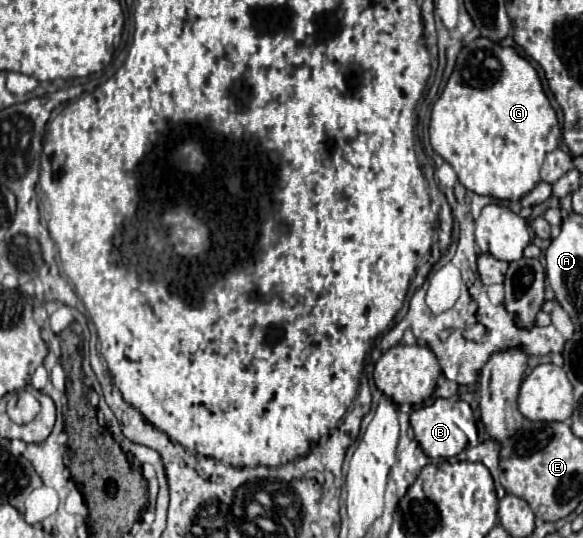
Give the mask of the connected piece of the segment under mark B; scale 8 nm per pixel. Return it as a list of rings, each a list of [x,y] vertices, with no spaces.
[[[458,396],[449,399],[438,398],[428,406],[416,408],[410,414],[410,426],[414,430],[416,442],[422,446],[428,458],[452,458],[452,456],[458,456],[466,446],[475,446],[479,443],[473,411],[470,405]]]

